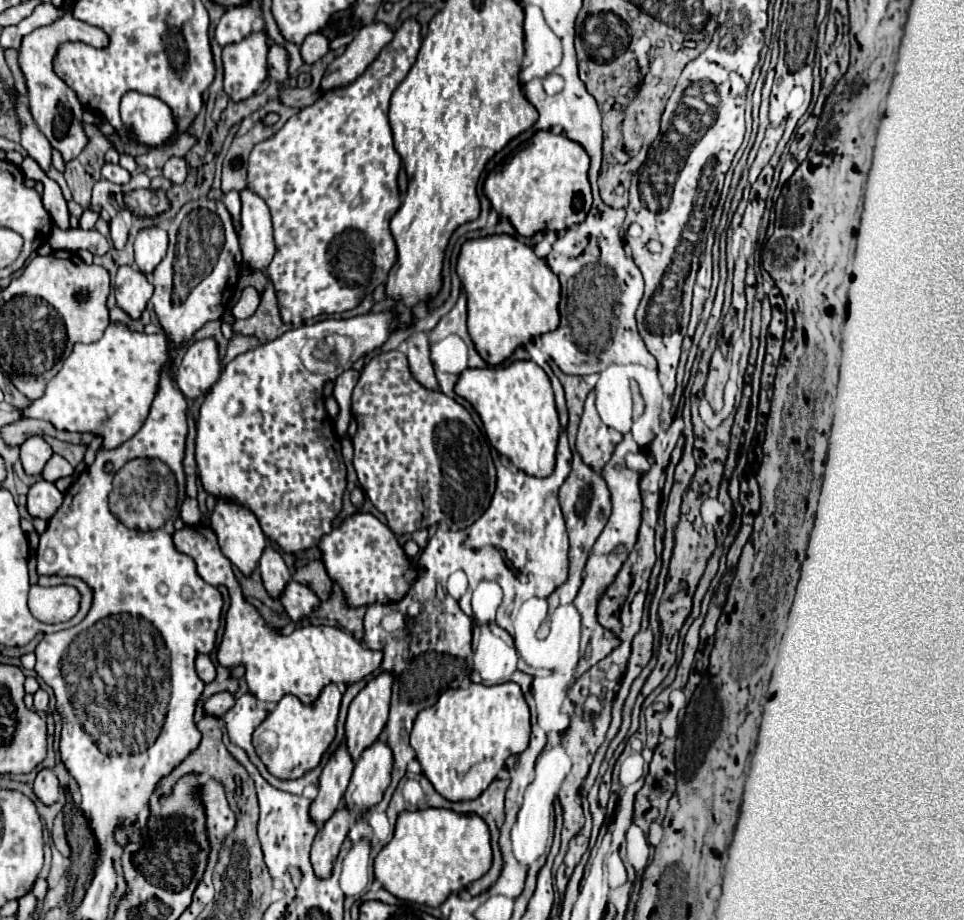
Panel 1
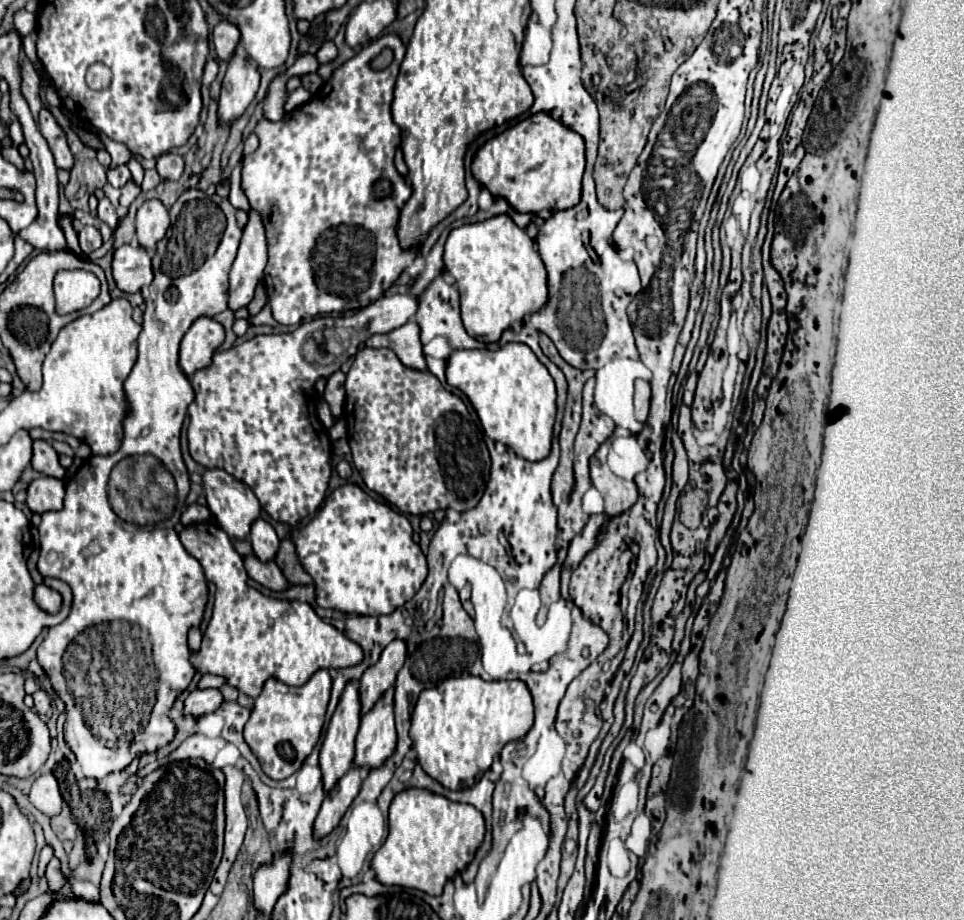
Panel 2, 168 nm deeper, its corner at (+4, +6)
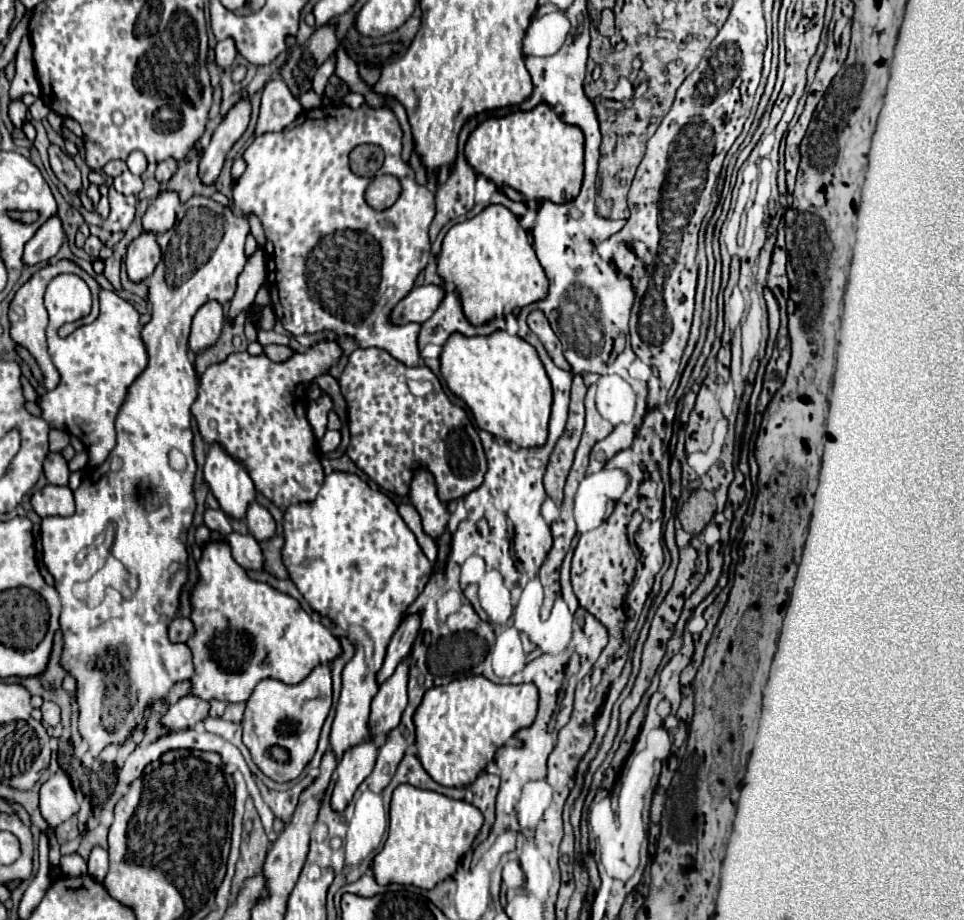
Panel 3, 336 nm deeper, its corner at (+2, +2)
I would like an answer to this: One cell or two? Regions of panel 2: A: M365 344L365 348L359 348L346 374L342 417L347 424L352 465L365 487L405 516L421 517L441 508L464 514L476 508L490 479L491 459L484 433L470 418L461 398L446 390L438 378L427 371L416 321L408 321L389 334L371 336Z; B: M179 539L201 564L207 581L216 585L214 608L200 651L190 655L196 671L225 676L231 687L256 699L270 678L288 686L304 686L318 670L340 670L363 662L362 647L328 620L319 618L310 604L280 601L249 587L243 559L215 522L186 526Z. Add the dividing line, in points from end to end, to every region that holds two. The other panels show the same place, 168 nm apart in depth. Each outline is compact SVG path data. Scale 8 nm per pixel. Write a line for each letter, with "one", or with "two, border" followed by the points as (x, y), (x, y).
A: two, border (366, 347), (387, 347), (406, 366), (419, 371), (426, 371)
B: one

